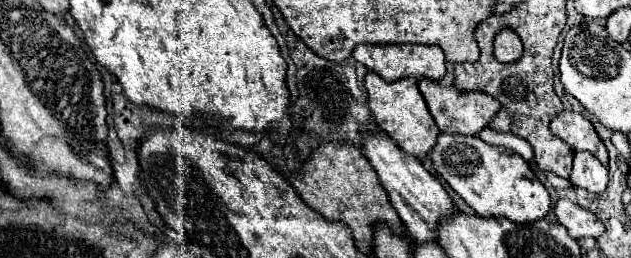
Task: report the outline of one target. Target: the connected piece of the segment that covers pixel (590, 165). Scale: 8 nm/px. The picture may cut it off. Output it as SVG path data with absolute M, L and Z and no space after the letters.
M579 151L575 153L569 181L575 187L583 187L591 193L603 193L607 187L607 169L591 153Z

